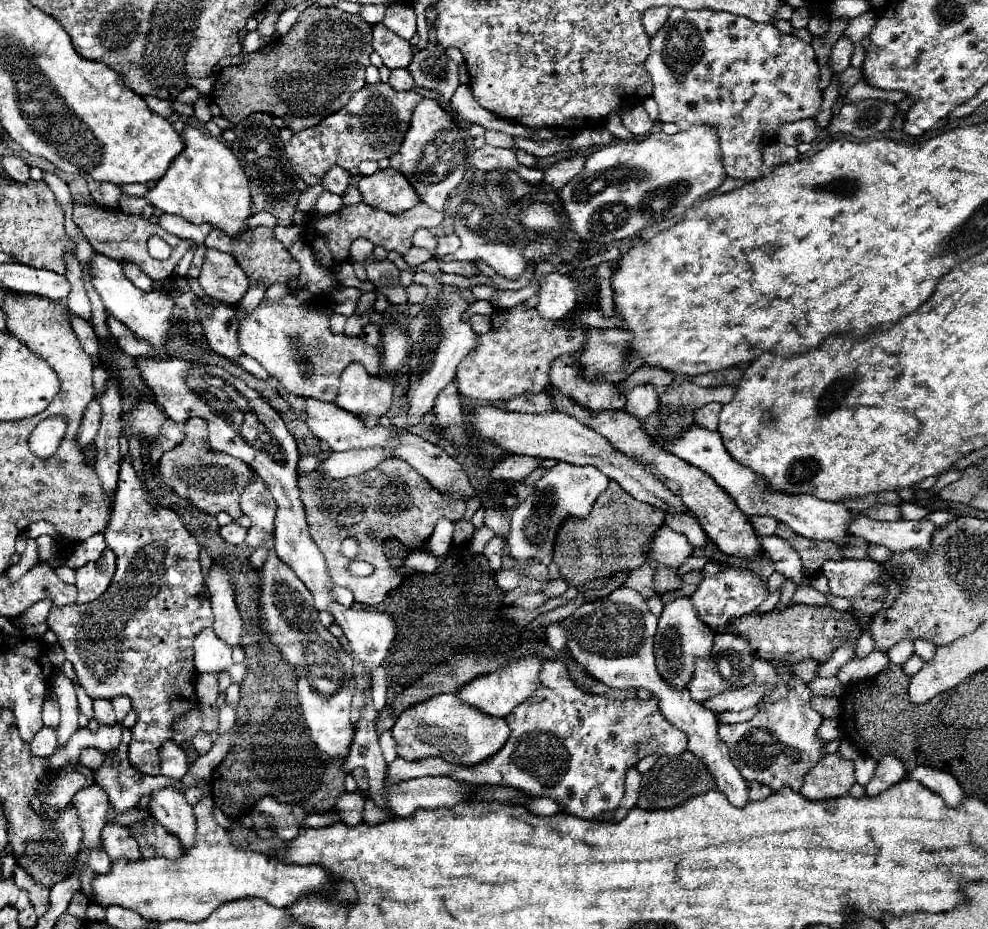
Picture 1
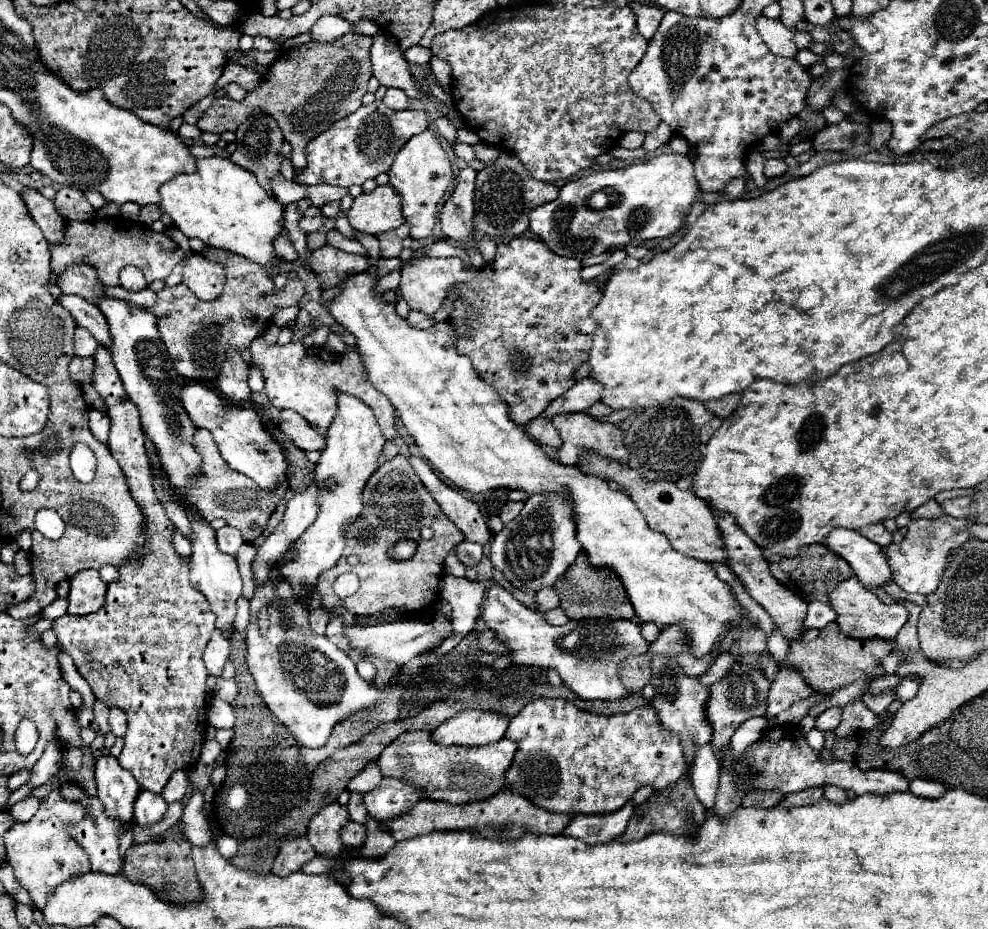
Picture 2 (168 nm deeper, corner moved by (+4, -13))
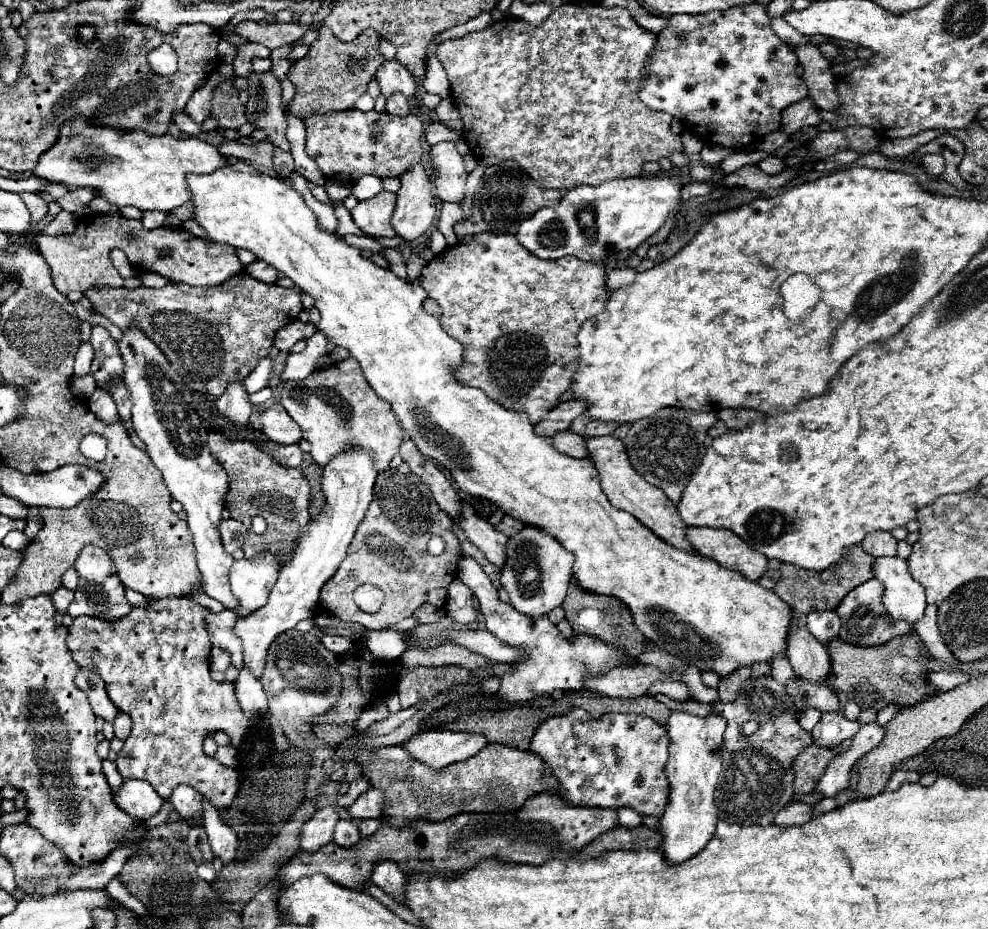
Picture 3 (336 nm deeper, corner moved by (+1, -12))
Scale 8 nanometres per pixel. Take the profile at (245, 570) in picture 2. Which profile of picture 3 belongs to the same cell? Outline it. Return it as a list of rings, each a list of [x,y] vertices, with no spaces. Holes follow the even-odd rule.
[[[349,447],[323,467],[321,491],[325,495],[325,505],[321,513],[307,523],[305,533],[301,533],[295,541],[291,557],[281,565],[279,579],[269,593],[267,605],[263,605],[259,611],[253,611],[251,615],[245,615],[243,619],[237,619],[235,625],[235,633],[243,641],[245,663],[251,667],[255,677],[261,677],[271,641],[279,633],[293,629],[299,621],[313,619],[321,587],[335,575],[335,571],[347,557],[353,535],[367,513],[367,507],[373,499],[375,479],[375,459],[371,459],[371,455],[367,455],[367,451],[363,451],[361,447]]]

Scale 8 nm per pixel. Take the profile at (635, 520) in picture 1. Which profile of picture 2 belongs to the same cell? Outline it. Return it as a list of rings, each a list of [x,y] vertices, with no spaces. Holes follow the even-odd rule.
[[[582,552],[576,558],[576,564],[560,578],[554,586],[556,594],[560,596],[560,608],[566,612],[570,620],[588,620],[588,618],[626,618],[640,626],[640,620],[634,614],[634,608],[624,592],[624,586],[620,586],[620,580],[614,572],[608,570],[592,570],[592,566],[586,560],[586,554]]]

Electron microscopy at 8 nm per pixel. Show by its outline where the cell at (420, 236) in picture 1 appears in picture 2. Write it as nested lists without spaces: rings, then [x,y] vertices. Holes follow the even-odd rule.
[[[512,238],[508,244],[498,244],[496,258],[482,268],[466,266],[456,256],[422,258],[412,262],[402,270],[400,292],[410,308],[422,310],[424,314],[436,312],[448,294],[456,292],[456,302],[448,318],[456,332],[456,350],[468,356],[480,376],[484,376],[484,382],[488,382],[504,402],[508,402],[512,420],[518,426],[526,426],[532,418],[540,416],[552,400],[574,386],[572,374],[588,360],[592,332],[596,328],[596,320],[590,318],[590,310],[600,302],[602,290],[584,280],[580,272],[580,260],[556,256],[540,240]]]

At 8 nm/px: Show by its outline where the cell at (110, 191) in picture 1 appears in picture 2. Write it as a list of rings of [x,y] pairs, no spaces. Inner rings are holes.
[[[64,186],[62,190],[58,190],[54,206],[64,220],[88,220],[96,214],[96,208],[92,208],[86,196],[80,190],[70,186]]]

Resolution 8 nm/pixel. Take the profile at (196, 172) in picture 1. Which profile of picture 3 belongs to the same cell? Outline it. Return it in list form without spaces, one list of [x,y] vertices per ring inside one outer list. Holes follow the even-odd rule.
[[[237,161],[233,165],[225,165],[221,167],[219,171],[213,171],[209,175],[187,175],[187,185],[189,185],[189,195],[191,195],[191,203],[193,203],[193,209],[195,209],[195,215],[193,219],[207,231],[209,239],[215,241],[215,243],[225,243],[225,245],[231,245],[231,247],[237,247],[237,249],[247,249],[251,253],[257,255],[257,259],[265,261],[267,265],[275,267],[281,275],[289,277],[301,291],[309,293],[313,299],[315,299],[315,307],[319,309],[321,313],[321,321],[319,321],[319,331],[323,331],[329,339],[335,341],[335,345],[341,345],[341,347],[347,347],[349,353],[359,361],[361,369],[363,369],[363,375],[365,379],[369,381],[369,385],[373,387],[373,391],[383,399],[387,401],[395,415],[399,417],[405,433],[415,441],[415,445],[419,447],[419,451],[425,455],[425,457],[431,457],[435,459],[437,463],[441,463],[445,469],[451,471],[453,479],[455,479],[455,485],[459,487],[459,491],[467,493],[467,495],[477,495],[477,497],[483,497],[483,499],[489,499],[493,503],[497,503],[507,515],[515,517],[515,519],[521,519],[523,523],[527,525],[535,525],[535,527],[543,527],[543,531],[547,531],[549,535],[553,535],[555,539],[561,541],[561,545],[575,553],[575,563],[573,563],[573,577],[577,579],[577,583],[587,589],[587,591],[593,591],[593,593],[601,593],[601,595],[615,595],[619,597],[633,613],[633,619],[635,619],[635,625],[639,627],[639,631],[655,645],[659,645],[661,649],[665,649],[667,653],[687,661],[689,665],[695,665],[697,669],[701,671],[715,671],[719,675],[727,675],[735,669],[739,669],[741,665],[753,665],[757,661],[771,661],[773,655],[777,653],[785,653],[785,647],[787,647],[787,633],[789,633],[789,621],[791,621],[791,607],[781,599],[777,597],[773,591],[761,587],[759,583],[755,581],[749,581],[745,579],[743,575],[735,573],[735,571],[729,571],[729,569],[723,569],[719,567],[715,561],[703,557],[703,555],[687,555],[687,551],[679,551],[677,547],[671,547],[669,543],[663,543],[663,539],[659,539],[653,531],[647,531],[647,527],[643,527],[633,515],[627,515],[625,511],[621,509],[615,509],[607,495],[601,491],[601,485],[599,485],[599,475],[597,475],[597,469],[593,467],[593,463],[589,459],[573,459],[569,455],[563,455],[563,453],[557,453],[553,447],[551,447],[551,439],[549,437],[539,437],[533,433],[533,425],[529,423],[529,417],[527,413],[523,411],[507,411],[503,409],[499,403],[493,403],[493,399],[487,399],[487,395],[475,387],[467,387],[467,385],[461,385],[457,379],[455,379],[455,371],[463,365],[463,347],[461,343],[457,343],[453,337],[449,337],[439,319],[425,313],[423,311],[423,299],[427,297],[423,287],[419,285],[419,281],[415,281],[415,285],[409,285],[407,281],[399,279],[393,271],[389,269],[381,269],[377,267],[375,263],[371,263],[371,259],[365,259],[361,255],[359,249],[343,243],[341,237],[337,237],[335,233],[327,233],[327,231],[321,231],[317,227],[317,221],[315,221],[315,215],[311,213],[311,209],[305,205],[303,197],[299,195],[299,191],[295,191],[289,183],[285,181],[279,181],[277,177],[271,177],[263,171],[259,171],[257,167],[253,167],[251,163],[243,163],[243,161]]]

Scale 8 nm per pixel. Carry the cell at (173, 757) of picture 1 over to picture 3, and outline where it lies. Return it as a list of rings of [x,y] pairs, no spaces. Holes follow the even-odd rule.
[[[179,785],[175,787],[175,791],[169,797],[169,803],[173,803],[173,807],[179,811],[179,815],[183,819],[193,819],[197,815],[201,815],[201,795],[199,791],[195,791],[193,787],[187,785]]]

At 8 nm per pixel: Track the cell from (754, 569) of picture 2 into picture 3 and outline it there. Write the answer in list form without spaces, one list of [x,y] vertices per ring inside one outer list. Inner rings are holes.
[[[795,613],[795,627],[791,627],[791,639],[787,643],[787,657],[793,671],[815,683],[823,683],[829,675],[831,661],[823,643],[819,643],[809,631],[803,619]]]

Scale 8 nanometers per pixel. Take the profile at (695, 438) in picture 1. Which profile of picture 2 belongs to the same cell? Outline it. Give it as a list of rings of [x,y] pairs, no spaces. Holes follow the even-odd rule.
[[[836,528],[828,534],[828,540],[824,540],[822,544],[834,550],[838,556],[842,556],[854,568],[864,588],[876,590],[892,582],[894,574],[888,564],[888,558],[884,556],[882,546],[870,542],[858,532]]]

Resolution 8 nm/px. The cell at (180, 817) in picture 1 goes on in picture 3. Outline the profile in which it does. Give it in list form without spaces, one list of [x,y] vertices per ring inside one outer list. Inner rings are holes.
[[[125,779],[123,787],[113,795],[119,809],[123,809],[127,815],[137,819],[149,819],[159,813],[161,805],[165,803],[163,797],[141,779]]]

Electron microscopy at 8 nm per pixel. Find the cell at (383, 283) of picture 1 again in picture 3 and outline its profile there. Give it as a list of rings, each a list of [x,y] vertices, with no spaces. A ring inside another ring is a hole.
[[[247,271],[237,273],[227,279],[223,285],[213,289],[189,287],[189,285],[165,285],[161,289],[125,289],[125,287],[91,287],[91,291],[83,291],[83,295],[93,303],[93,309],[115,323],[121,331],[129,327],[133,319],[145,335],[151,335],[151,341],[167,355],[171,365],[179,371],[185,385],[191,391],[221,395],[225,387],[235,379],[245,379],[253,367],[269,353],[273,345],[273,337],[277,329],[297,319],[297,313],[303,309],[301,291],[299,289],[281,289],[279,285],[263,283],[251,277]]]

